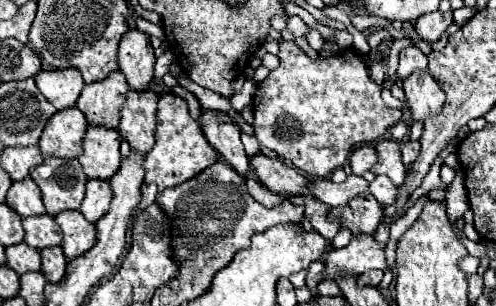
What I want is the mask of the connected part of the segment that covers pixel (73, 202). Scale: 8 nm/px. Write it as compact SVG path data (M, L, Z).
M45 158L31 170L31 178L41 188L43 204L51 216L65 210L77 210L85 196L87 176L83 174L79 160Z

